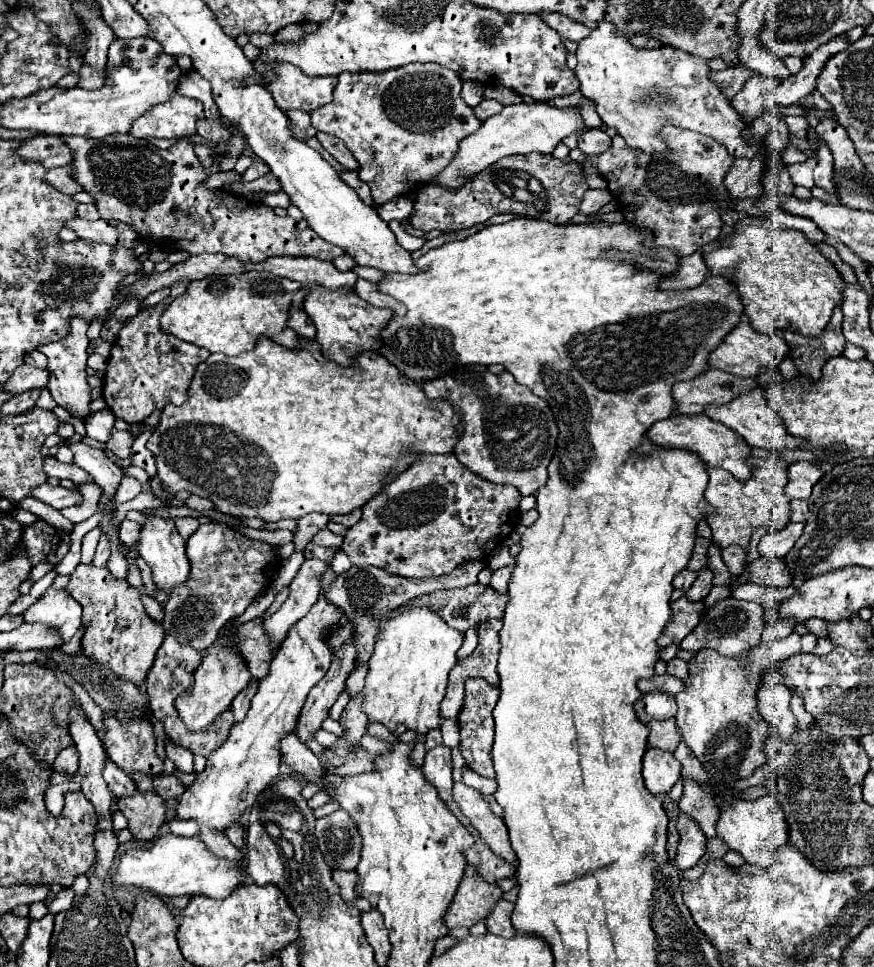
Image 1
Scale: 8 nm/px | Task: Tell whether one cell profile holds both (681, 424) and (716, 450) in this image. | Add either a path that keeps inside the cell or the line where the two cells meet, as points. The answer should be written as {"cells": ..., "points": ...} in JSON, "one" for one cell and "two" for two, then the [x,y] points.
{"cells":"one","points":[[701,431]]}

